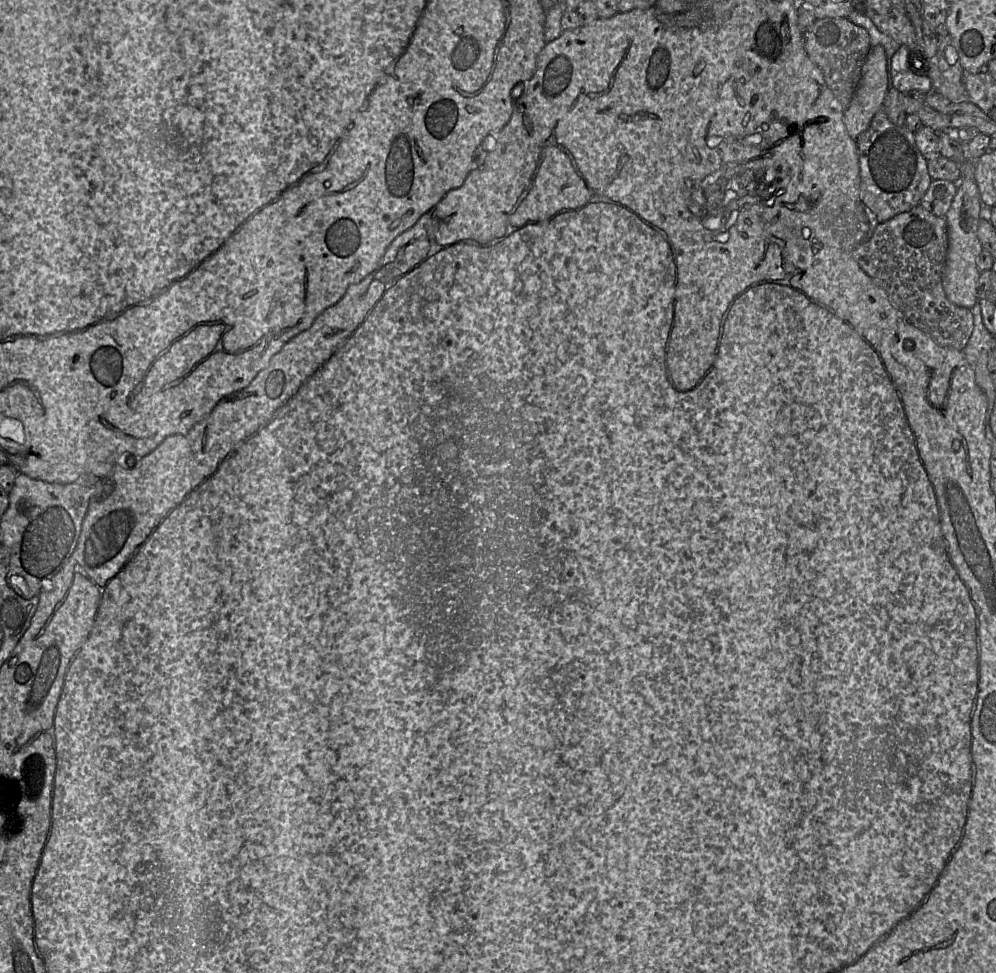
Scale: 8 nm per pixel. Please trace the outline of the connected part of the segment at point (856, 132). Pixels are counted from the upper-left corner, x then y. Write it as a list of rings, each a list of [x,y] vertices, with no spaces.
[[[881,45],[872,46],[855,94],[844,112],[846,130],[853,139],[866,131],[875,114],[883,109],[888,89],[885,49]]]

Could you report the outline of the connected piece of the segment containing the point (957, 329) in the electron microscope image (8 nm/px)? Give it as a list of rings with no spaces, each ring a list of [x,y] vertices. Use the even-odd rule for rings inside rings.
[[[919,204],[877,224],[870,237],[853,250],[853,256],[912,325],[937,344],[962,351],[973,331],[973,315],[946,297],[942,272],[947,250],[945,217],[935,216]]]

